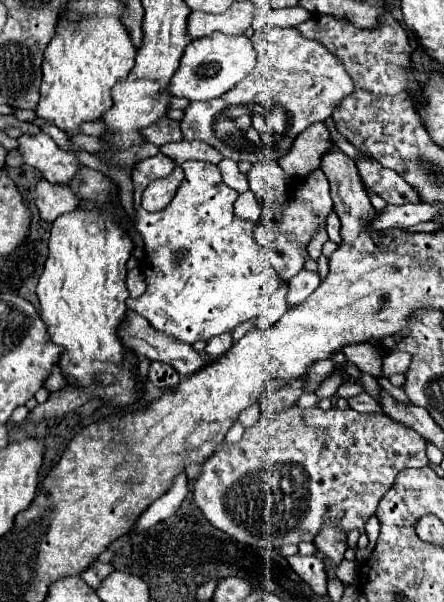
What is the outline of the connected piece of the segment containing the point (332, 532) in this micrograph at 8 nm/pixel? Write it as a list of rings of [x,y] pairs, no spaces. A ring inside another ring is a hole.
[[[322,525],[316,539],[314,539],[316,549],[322,551],[330,559],[330,567],[326,567],[328,575],[334,575],[332,567],[338,565],[342,561],[342,557],[344,557],[344,551],[348,547],[346,537],[348,537],[346,531],[338,529],[338,527],[332,527],[332,525]]]

